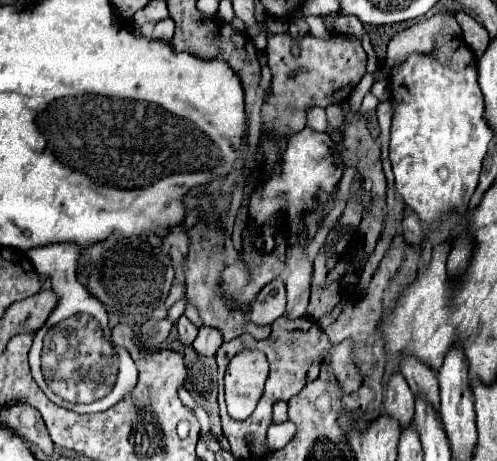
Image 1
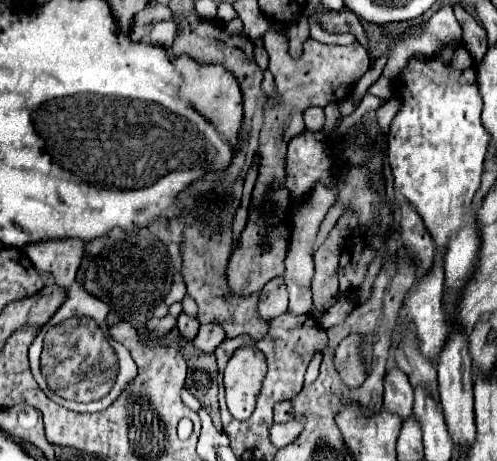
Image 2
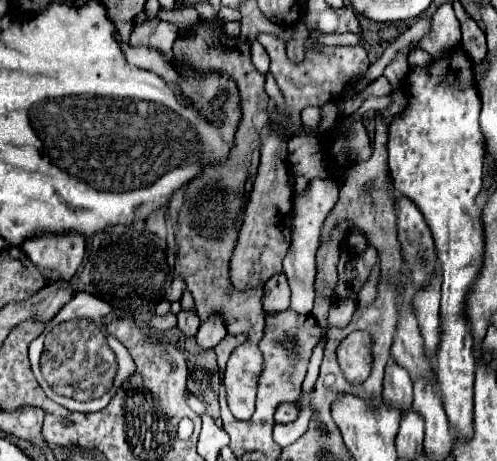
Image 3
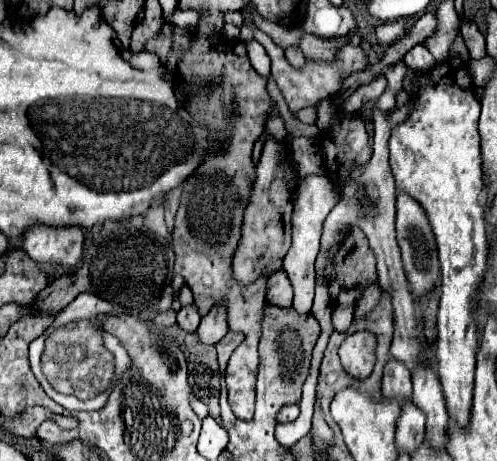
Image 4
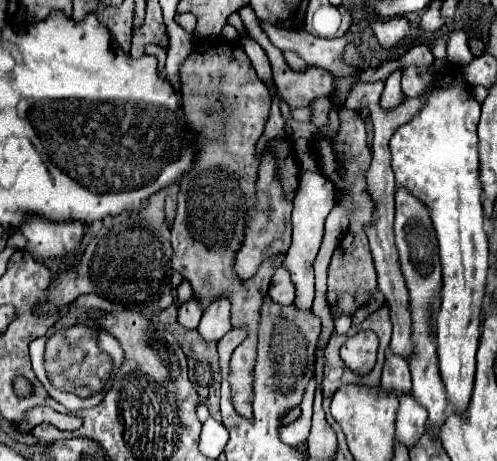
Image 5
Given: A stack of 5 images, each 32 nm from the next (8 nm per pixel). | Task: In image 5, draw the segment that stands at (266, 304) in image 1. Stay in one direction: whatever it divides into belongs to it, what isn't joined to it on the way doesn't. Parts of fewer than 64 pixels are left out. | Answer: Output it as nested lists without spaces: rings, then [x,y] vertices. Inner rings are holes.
[[[280,266],[274,276],[272,276],[272,284],[268,294],[272,296],[272,300],[276,300],[278,304],[292,304],[296,298],[296,290],[294,284],[290,280],[290,272],[286,266]]]

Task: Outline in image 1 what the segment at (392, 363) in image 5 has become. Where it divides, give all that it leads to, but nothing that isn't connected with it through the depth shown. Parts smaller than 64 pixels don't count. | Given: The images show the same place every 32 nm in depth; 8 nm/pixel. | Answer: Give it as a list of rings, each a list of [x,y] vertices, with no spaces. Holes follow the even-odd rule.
[[[396,370],[386,380],[386,400],[384,410],[392,418],[398,418],[400,424],[408,424],[408,420],[414,418],[414,394],[408,388],[408,382],[404,382],[404,376]]]

